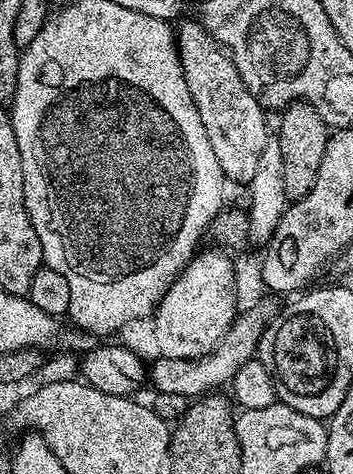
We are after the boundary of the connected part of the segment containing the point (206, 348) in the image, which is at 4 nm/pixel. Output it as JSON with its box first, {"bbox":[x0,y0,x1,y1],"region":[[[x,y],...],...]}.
{"bbox":[152,248,237,361],"region":[[[213,248],[195,252],[152,314],[154,345],[161,356],[189,361],[203,357],[214,350],[234,322],[237,310],[234,298],[235,262],[229,252]]]}

